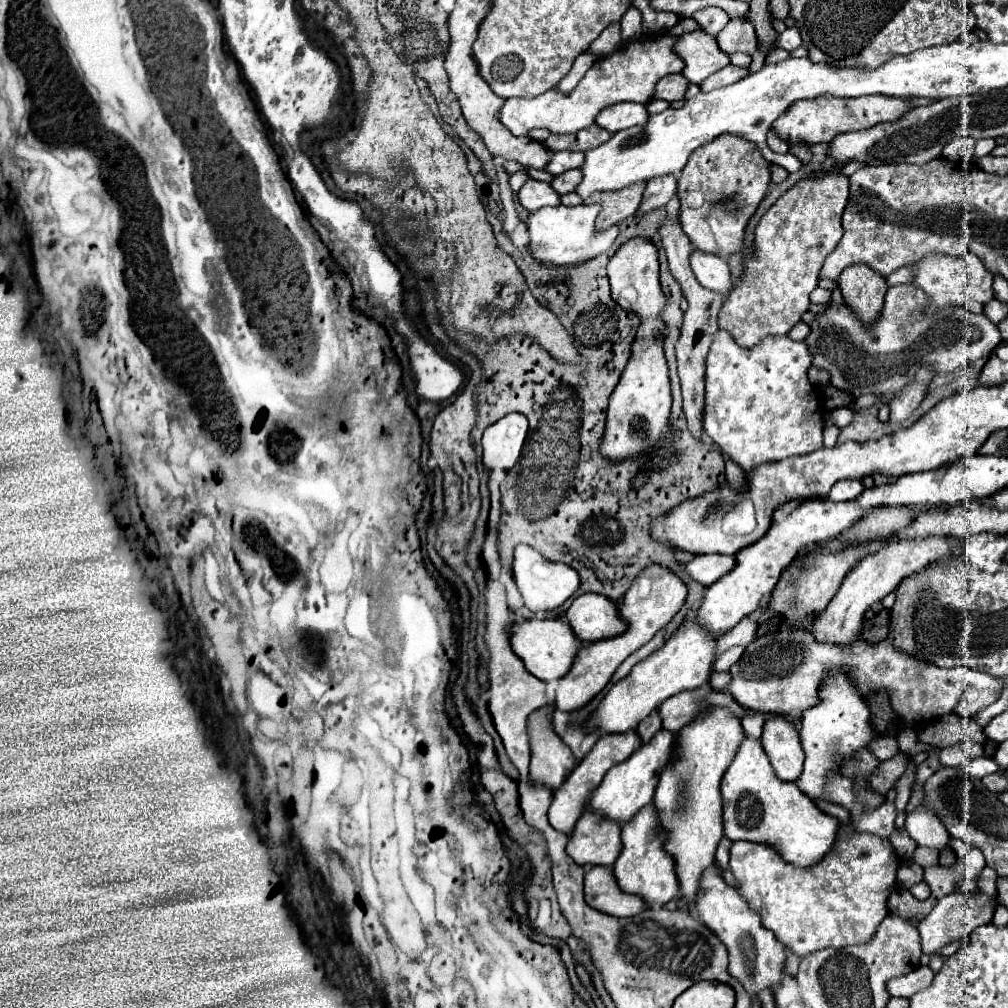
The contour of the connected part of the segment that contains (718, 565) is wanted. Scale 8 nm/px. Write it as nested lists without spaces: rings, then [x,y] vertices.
[[[697,555],[685,565],[687,573],[705,587],[719,581],[735,565],[735,555]]]

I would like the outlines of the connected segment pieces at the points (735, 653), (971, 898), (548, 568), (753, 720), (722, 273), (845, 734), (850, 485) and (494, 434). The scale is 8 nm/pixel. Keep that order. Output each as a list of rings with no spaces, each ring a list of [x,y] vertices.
[[[731,647],[731,649],[727,649],[717,661],[715,661],[715,671],[729,671],[737,661],[739,661],[739,657],[743,655],[743,647]]]
[[[985,867],[979,873],[979,881],[977,881],[977,891],[975,893],[963,893],[963,891],[955,891],[951,895],[945,895],[943,899],[937,901],[937,905],[933,907],[933,911],[917,925],[919,935],[921,935],[921,945],[923,945],[923,953],[933,955],[937,949],[941,949],[947,943],[960,941],[967,937],[967,929],[975,929],[977,925],[985,925],[991,921],[993,917],[993,907],[997,903],[997,889],[995,889],[995,881],[993,881],[993,873],[995,877],[997,871],[991,867]]]
[[[519,545],[515,549],[515,563],[513,563],[513,577],[517,583],[517,589],[525,601],[525,607],[529,607],[533,613],[547,613],[561,607],[577,589],[579,589],[579,573],[563,563],[551,563],[543,559],[537,551],[529,549],[527,545]]]
[[[759,713],[743,717],[743,729],[745,729],[747,737],[753,737],[753,739],[759,741],[761,733],[763,733],[763,723],[765,723],[765,719]]]
[[[693,251],[691,255],[691,267],[697,277],[697,281],[715,293],[729,295],[731,291],[731,271],[725,259],[713,257],[701,251]]]
[[[841,671],[829,675],[819,695],[821,703],[801,715],[799,727],[801,745],[805,751],[805,769],[797,779],[797,785],[807,797],[821,797],[825,777],[827,773],[837,771],[837,761],[853,755],[861,747],[867,747],[877,735],[869,725],[869,707]]]
[[[839,481],[837,485],[833,485],[833,489],[829,491],[829,499],[831,501],[853,501],[857,499],[861,493],[865,491],[865,487],[861,485],[861,481]]]
[[[509,413],[483,433],[483,463],[489,469],[511,469],[523,449],[529,431],[523,413]]]

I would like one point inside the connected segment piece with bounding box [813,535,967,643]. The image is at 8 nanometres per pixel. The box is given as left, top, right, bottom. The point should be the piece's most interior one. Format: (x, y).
(877, 575)

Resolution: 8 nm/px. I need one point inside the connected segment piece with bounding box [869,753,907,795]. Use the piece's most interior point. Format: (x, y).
(888, 772)

